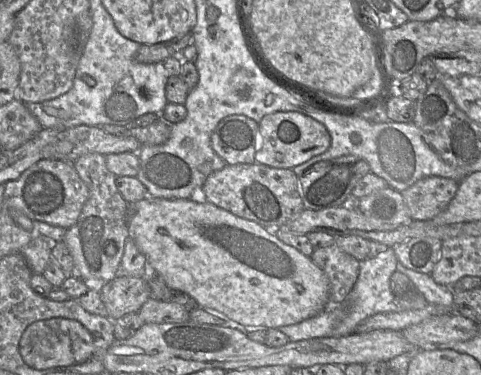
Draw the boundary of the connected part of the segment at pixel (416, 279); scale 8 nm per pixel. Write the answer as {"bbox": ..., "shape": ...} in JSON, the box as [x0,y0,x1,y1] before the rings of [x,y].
{"bbox":[397,260,453,311],"shape":[[[397,260],[397,270],[405,274],[429,304],[451,307],[453,311],[453,292],[450,286],[436,283],[430,274],[406,268]]]}

